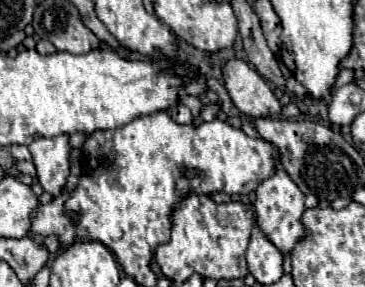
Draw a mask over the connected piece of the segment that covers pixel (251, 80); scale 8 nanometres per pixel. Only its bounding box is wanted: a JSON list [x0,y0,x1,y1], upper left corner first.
[223,59,281,117]

